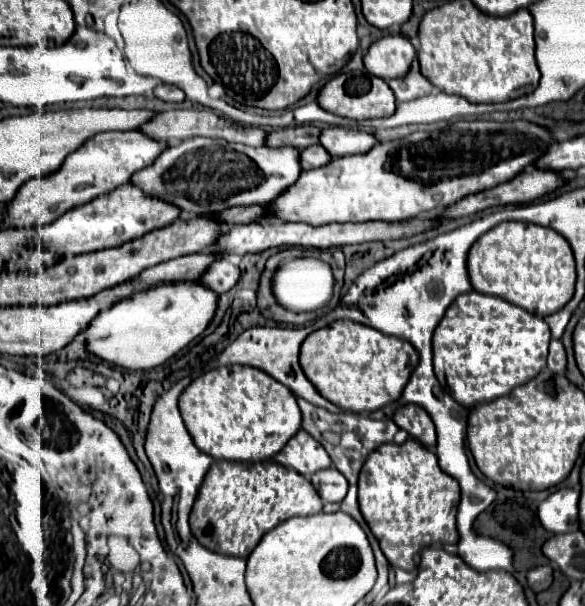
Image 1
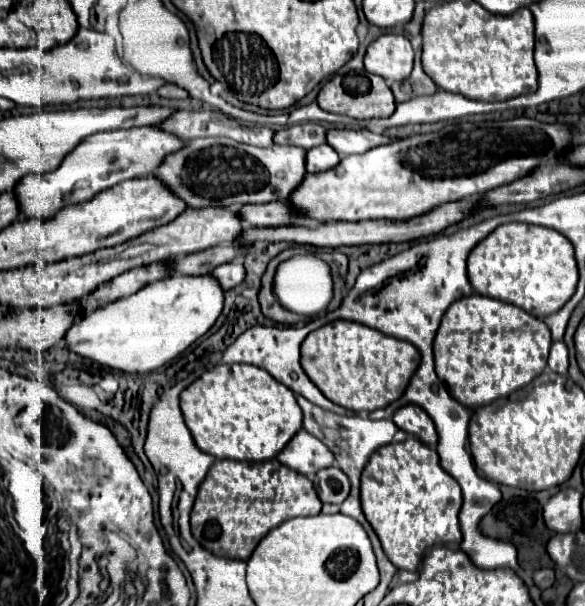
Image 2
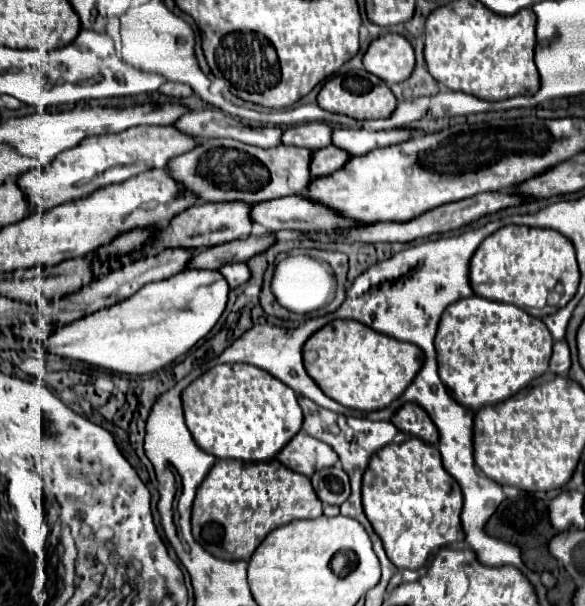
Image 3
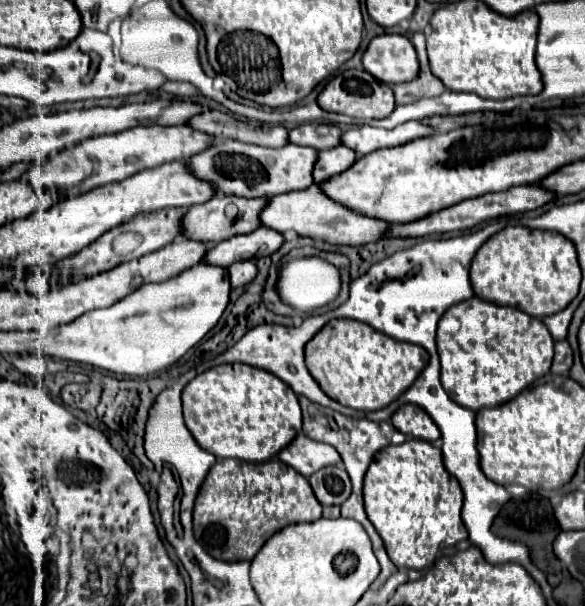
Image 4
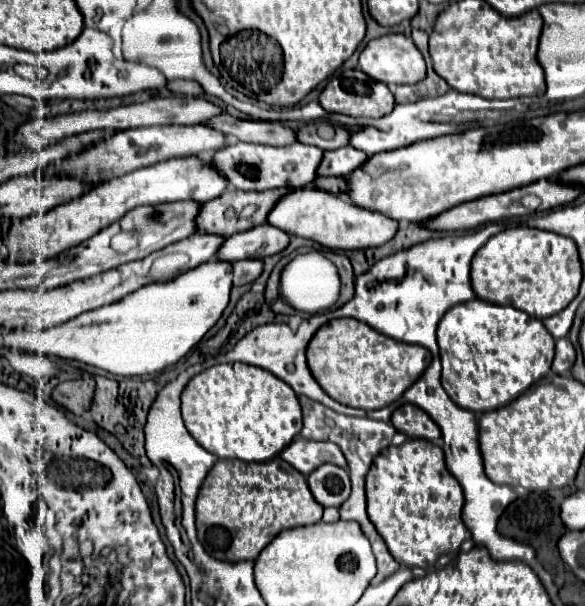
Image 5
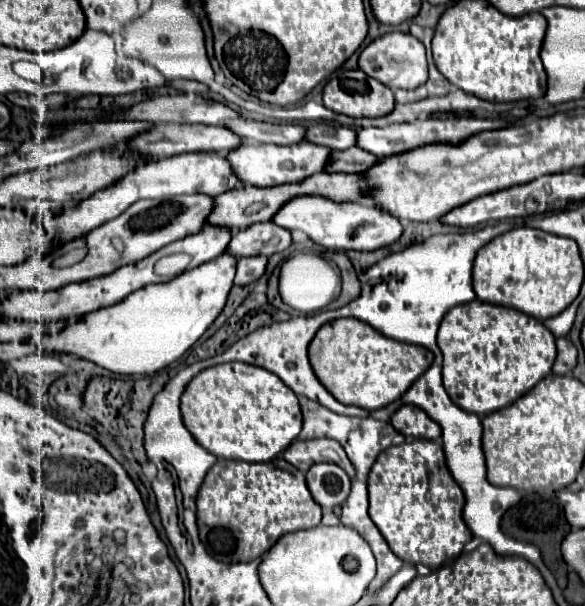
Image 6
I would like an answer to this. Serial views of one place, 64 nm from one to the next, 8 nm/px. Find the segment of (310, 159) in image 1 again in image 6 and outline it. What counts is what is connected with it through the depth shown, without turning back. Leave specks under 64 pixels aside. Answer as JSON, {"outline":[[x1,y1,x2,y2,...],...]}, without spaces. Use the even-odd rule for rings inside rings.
{"outline":[[354,146,342,152,332,152,326,172,366,172,366,168,372,168,378,162,376,156]]}

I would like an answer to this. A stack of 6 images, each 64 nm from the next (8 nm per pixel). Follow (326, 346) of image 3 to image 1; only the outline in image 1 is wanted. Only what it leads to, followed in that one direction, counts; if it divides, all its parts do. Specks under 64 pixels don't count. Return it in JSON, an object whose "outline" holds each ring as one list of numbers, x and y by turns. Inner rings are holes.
{"outline":[[336,320,312,332,300,346,300,366,316,390,346,412,374,412,400,398,412,370,418,366,416,348,370,326]]}

